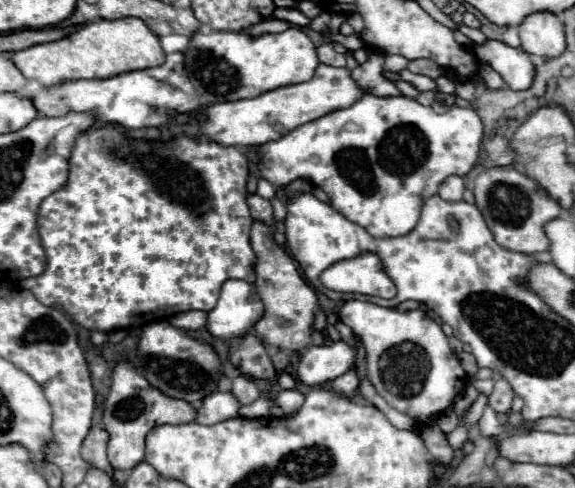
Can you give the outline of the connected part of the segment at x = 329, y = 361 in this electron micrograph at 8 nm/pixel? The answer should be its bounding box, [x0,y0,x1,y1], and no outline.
[298,341,356,387]

